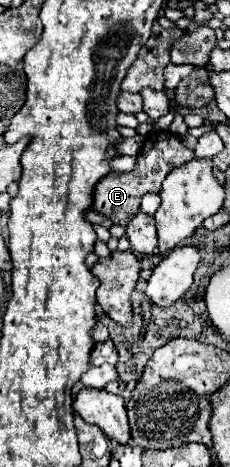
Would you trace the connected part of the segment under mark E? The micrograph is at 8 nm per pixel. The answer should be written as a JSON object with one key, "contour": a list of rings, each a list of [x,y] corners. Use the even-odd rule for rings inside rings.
{"contour":[[[152,132],[146,136],[144,146],[140,154],[136,156],[136,164],[130,172],[110,172],[102,180],[96,182],[94,186],[94,202],[92,210],[110,218],[112,224],[126,226],[138,212],[140,212],[140,200],[148,192],[160,192],[162,190],[162,180],[178,166],[190,162],[194,158],[194,152],[188,150],[180,138],[172,132]]]}

